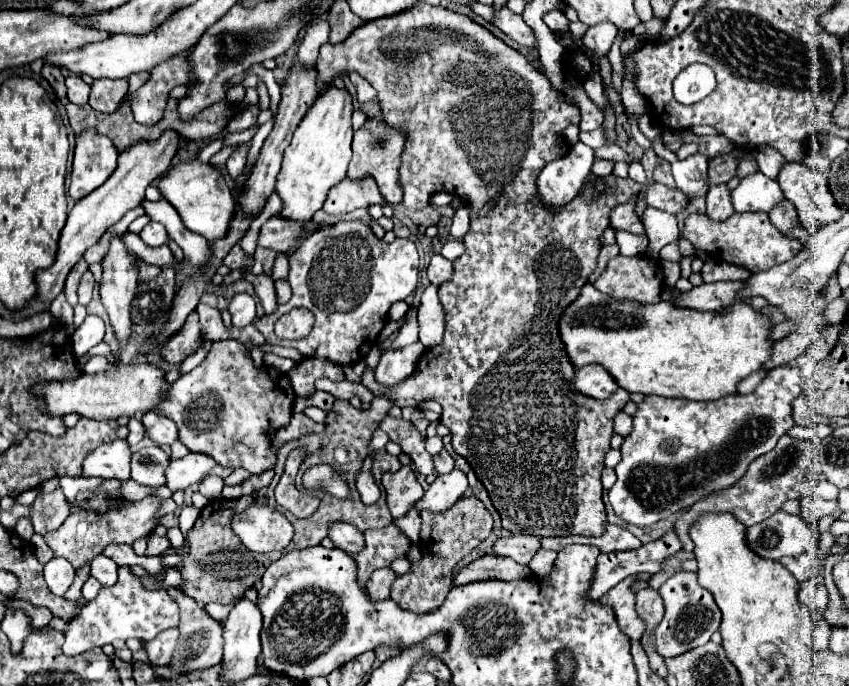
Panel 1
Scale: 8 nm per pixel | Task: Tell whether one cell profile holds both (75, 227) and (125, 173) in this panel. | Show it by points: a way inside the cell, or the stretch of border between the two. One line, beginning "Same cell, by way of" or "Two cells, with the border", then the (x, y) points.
Same cell, by way of (95, 199)

